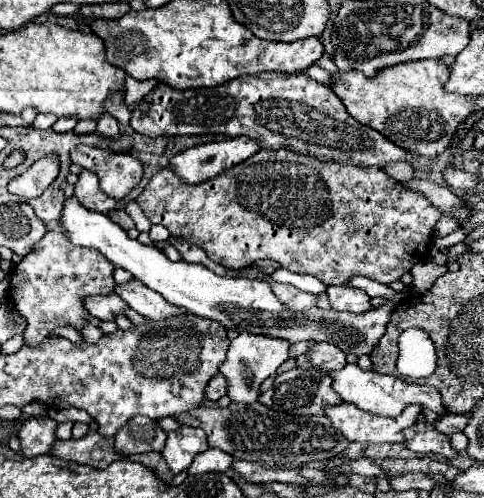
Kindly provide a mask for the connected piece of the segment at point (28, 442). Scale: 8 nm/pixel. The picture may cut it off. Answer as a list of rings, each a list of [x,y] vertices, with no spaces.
[[[31,417],[23,421],[17,431],[21,441],[21,453],[25,457],[37,457],[49,453],[55,443],[55,427],[57,421],[51,417]]]

